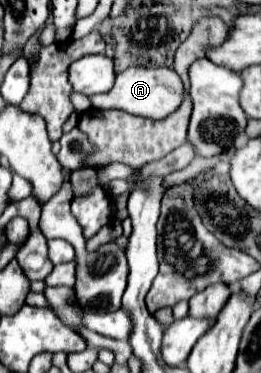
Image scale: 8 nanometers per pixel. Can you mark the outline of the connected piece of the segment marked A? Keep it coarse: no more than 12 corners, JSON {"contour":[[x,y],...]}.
{"contour":[[129,67],[95,109],[165,119],[183,101],[171,67]]}

